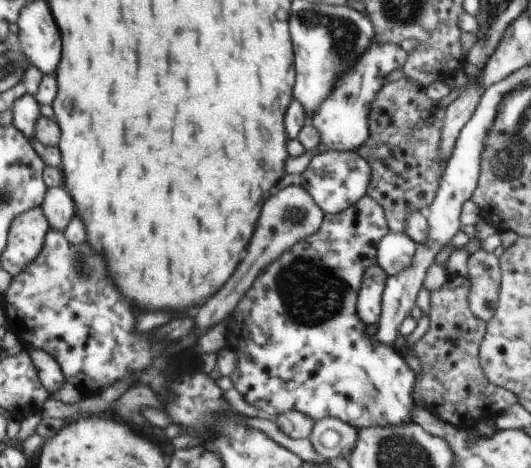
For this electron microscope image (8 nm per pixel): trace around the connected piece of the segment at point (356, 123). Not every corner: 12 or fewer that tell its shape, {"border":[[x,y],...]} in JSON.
{"border":[[374,41],[308,121],[317,152],[358,151],[400,45]]}

